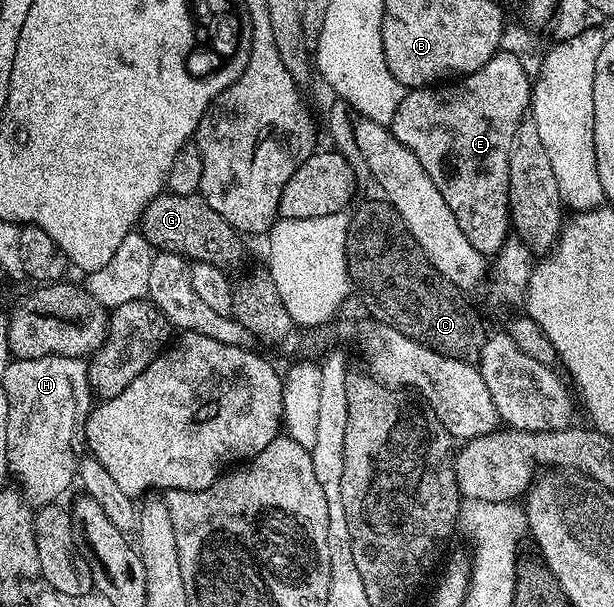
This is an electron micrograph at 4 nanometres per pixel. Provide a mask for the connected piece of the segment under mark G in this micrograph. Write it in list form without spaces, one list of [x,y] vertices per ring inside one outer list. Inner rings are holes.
[[[163,192],[149,202],[140,219],[140,232],[150,246],[160,252],[180,254],[184,258],[214,264],[232,270],[244,258],[243,237],[202,196]]]

